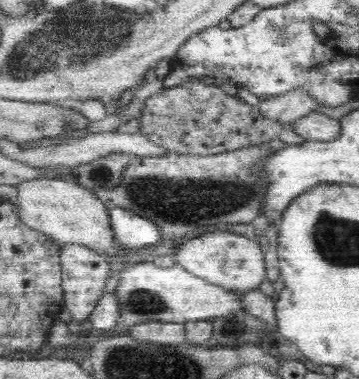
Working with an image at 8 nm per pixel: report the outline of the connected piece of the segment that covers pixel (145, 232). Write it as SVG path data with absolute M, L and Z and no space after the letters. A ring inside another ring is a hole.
M126 208L110 209L111 228L116 233L116 240L119 245L125 248L131 248L139 252L139 246L155 246L159 242L161 232L157 225L147 217L137 215Z

